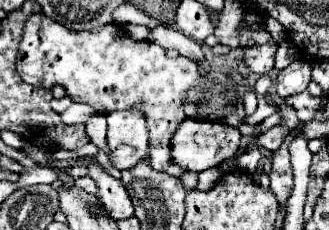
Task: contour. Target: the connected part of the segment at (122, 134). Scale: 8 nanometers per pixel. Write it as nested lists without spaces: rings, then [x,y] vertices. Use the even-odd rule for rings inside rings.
[[[140,111],[108,113],[108,135],[112,167],[124,171],[148,157],[148,129]]]

